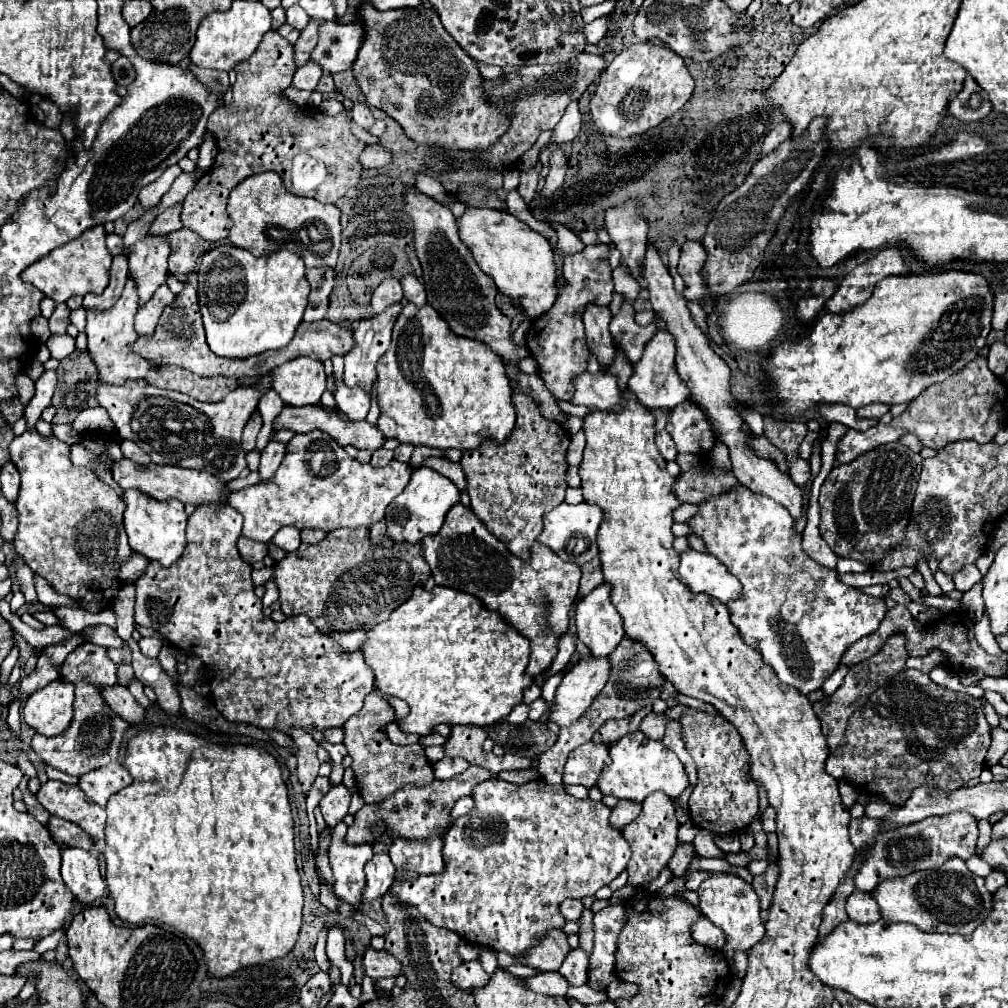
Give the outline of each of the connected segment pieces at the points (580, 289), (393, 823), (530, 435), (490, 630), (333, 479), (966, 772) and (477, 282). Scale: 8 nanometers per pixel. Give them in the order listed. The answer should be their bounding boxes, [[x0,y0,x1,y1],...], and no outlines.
[[527,243,613,401],[345,767,493,845],[461,391,569,563],[363,585,535,735],[229,429,411,543],[827,669,991,805],[403,187,529,367]]

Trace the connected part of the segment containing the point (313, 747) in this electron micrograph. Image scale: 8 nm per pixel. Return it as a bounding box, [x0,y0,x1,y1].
[289,727,319,795]

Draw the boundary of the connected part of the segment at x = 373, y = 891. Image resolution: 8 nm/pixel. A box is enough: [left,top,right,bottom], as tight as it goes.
[361,855,395,903]

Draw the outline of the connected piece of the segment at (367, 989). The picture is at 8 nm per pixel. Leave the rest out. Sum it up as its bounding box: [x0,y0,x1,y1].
[361,977,375,1003]

